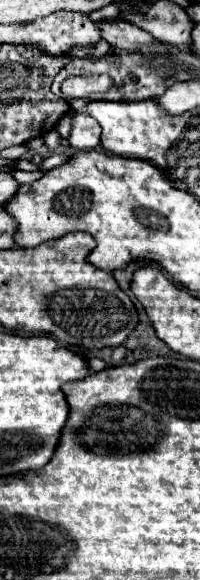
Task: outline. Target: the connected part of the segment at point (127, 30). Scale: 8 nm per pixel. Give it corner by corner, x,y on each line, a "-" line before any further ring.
112,19
112,21
100,21
98,23
102,39
106,39
110,45
114,47
132,47
136,49
136,45
150,45
156,43
154,37
146,31
142,31
140,27
120,21
120,19

